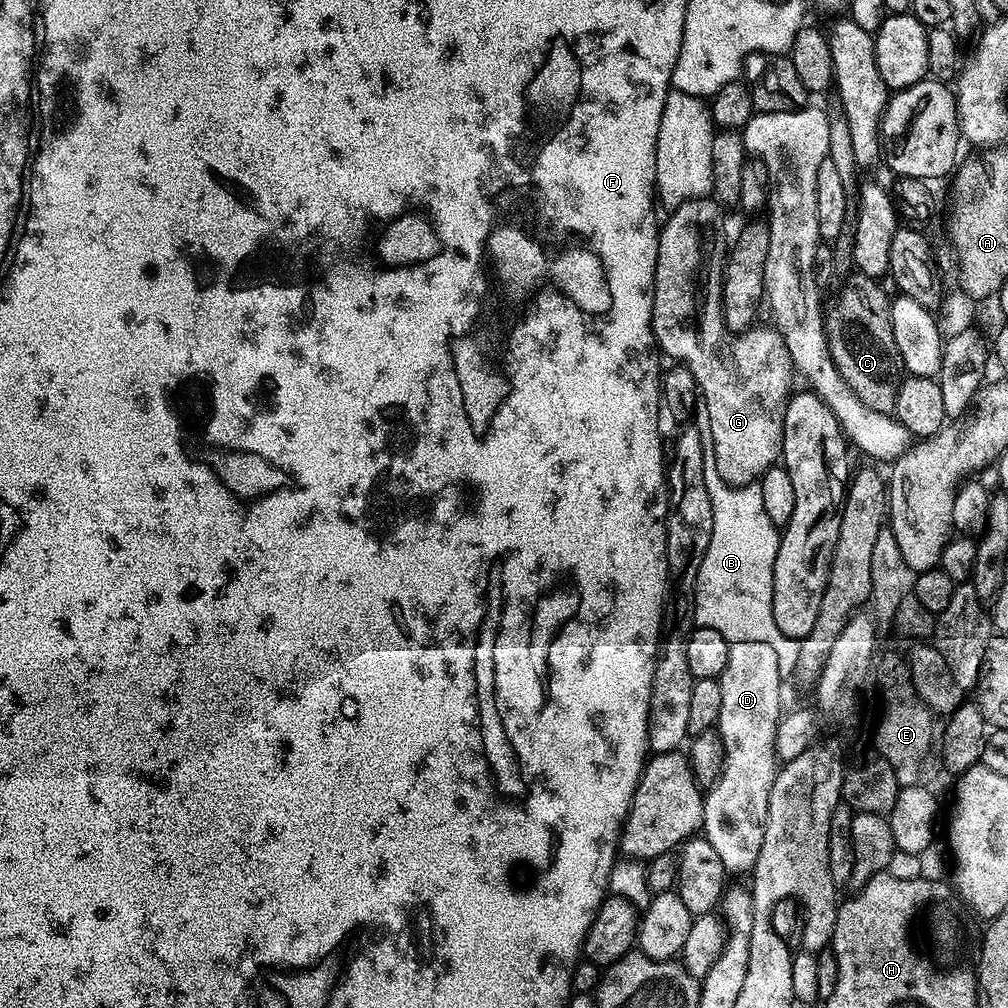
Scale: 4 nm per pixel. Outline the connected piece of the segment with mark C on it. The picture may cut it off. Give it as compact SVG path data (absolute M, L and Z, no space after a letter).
M852 274L852 277L840 288L840 293L832 300L832 305L824 308L824 333L828 339L828 349L836 368L842 374L844 381L854 390L854 394L866 406L879 412L895 413L896 387L900 385L904 363L898 354L898 342L894 342L894 326L890 322L892 300L882 294L875 279L870 276Z

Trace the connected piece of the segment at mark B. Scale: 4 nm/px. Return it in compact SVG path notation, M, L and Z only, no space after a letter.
M707 426L701 427L700 433L705 449L706 490L714 510L714 530L710 534L710 546L706 546L706 554L698 566L696 587L692 589L692 619L701 628L718 630L729 644L766 642L766 646L778 654L781 665L795 665L799 643L778 630L772 609L774 558L780 545L778 526L770 522L770 514L766 514L759 483L728 484L722 474L718 474L712 449L714 434L710 434Z

